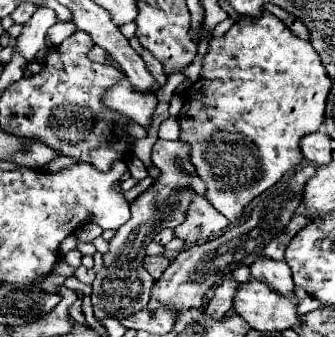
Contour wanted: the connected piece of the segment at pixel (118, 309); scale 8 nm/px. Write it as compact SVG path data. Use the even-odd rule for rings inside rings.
M157 140L153 146L153 166L159 168L159 176L153 180L153 184L131 202L131 220L123 224L115 238L109 242L109 254L103 256L103 268L97 272L97 278L93 282L93 312L95 318L127 318L143 308L147 308L153 278L143 270L143 258L145 248L153 238L165 230L175 228L179 222L183 222L187 214L187 206L193 198L191 188L191 176L181 170L179 162L189 160L191 144L183 140Z

